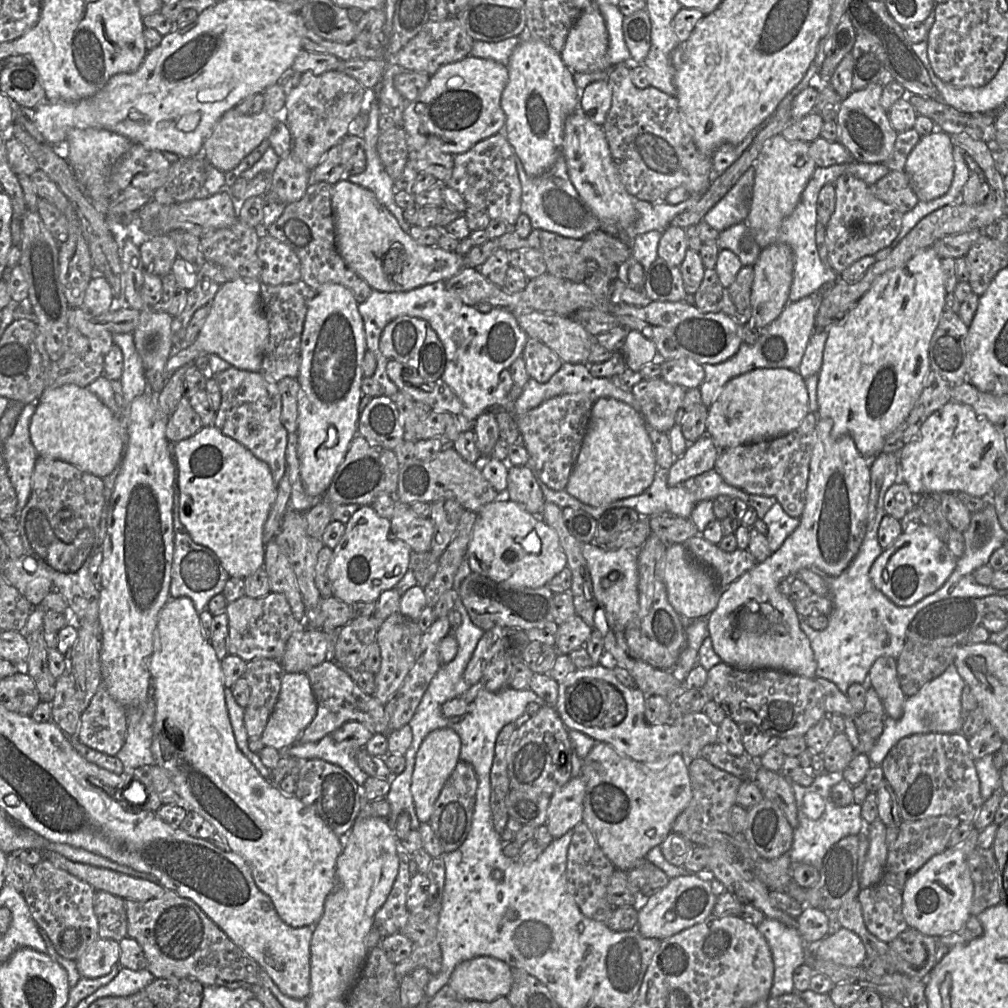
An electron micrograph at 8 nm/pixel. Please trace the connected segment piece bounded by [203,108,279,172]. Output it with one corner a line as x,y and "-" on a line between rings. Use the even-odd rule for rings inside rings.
236,108
226,111
217,122
212,133
203,144
203,151
208,162
214,167
227,172
234,169
262,141
268,139
279,120
262,110
252,115
239,113

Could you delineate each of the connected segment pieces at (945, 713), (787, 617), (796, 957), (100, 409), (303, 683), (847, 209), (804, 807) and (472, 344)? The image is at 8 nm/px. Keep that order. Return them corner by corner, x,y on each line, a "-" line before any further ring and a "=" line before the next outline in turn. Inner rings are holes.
952,663
940,676
926,683
916,694
907,697
901,718
885,717
883,732
868,754
872,765
881,765
889,751
904,737
917,733
961,732
963,724
961,694
965,684
957,667
=
818,418
816,423
816,441
813,447
812,456
810,460
809,477
806,489
806,502
803,513
801,515
798,527
791,533
783,542
781,547
773,552
763,562
758,562
752,569
740,576
736,581
732,582
726,589
721,590
721,596
716,608
707,617
708,621
708,637
712,640
712,646
721,661
740,669
775,669
789,672
806,678
816,677
816,659
811,648
810,641
806,634
800,628
800,621
803,619
796,612
793,602
788,596
785,596
779,589
779,584
786,578
793,578
801,569
810,569
816,567
822,570
825,574
836,577
839,576
852,562
862,544
867,524
867,506
870,493
870,459
865,458
858,451
853,438
850,435
843,435
839,438
831,436
833,427
833,420
831,418
=
766,918
757,926
770,949
774,971
770,997
794,992
794,970
805,963
805,947
794,927
=
68,384
46,388
36,402
29,433
40,457
65,461
102,479
123,457
123,441
113,412
85,387
=
306,672
284,673
281,689
275,708
260,737
265,746
285,751
299,741
306,727
314,719
317,712
317,703
313,694
310,680
=
841,175
834,186
836,205
826,225
826,245
829,264
839,275
860,258
889,246
899,234
903,214
895,206
876,198
870,186
854,176
=
823,772
814,777
808,786
790,781
797,806
798,825
793,830
793,841
788,854
791,862
802,862
817,868
821,867
827,851
839,840
849,835
858,835
867,828
867,822
861,816
861,805
852,803
845,807
836,806
830,797
830,791
836,783
836,776
=
438,281
405,292
373,290
365,302
358,304
358,311
364,322
367,349
373,352
377,359
377,368
372,378
382,386
384,396
394,396
398,387
386,372
389,360
379,350
381,334
394,319
411,316
426,320
443,344
446,365
440,379
453,390
462,403
462,432
471,430
472,422
482,413
512,403
509,393
501,389
499,375
522,356
529,338
518,324
512,310
493,307
490,312
481,313
476,307
464,304
459,297
449,292
445,281

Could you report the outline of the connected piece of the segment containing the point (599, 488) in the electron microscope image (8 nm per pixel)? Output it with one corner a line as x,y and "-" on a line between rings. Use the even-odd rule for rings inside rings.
614,398
594,402
582,447
565,490
580,502
598,507
616,500
637,496
654,479
656,456
642,415

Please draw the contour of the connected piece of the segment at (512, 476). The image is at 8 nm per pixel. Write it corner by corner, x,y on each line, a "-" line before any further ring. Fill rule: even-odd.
509,466
507,477
508,500
517,503
531,514
540,515
546,500
542,489
530,468

